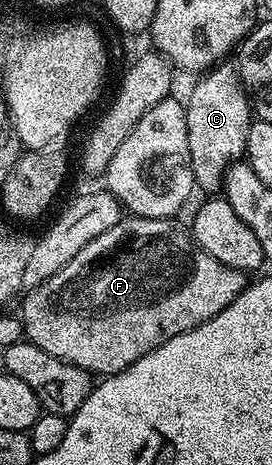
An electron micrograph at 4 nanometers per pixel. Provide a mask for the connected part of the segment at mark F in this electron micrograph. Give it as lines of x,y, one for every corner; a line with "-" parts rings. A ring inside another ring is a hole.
123,217
107,233
99,233
59,273
32,288
21,303
19,318
28,342
39,345
43,353
59,357
59,361
79,365
97,377
114,375
130,367
139,357
159,349
171,337
187,333
223,313
247,286
246,272
231,269
223,261
215,261
193,239
188,230
176,227
173,219

